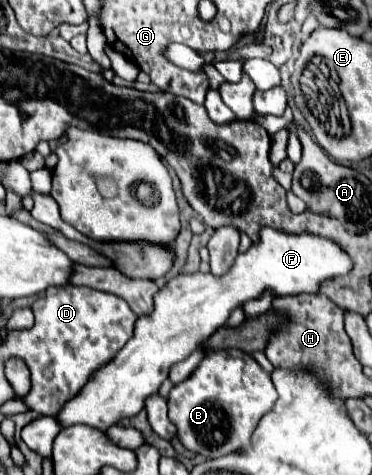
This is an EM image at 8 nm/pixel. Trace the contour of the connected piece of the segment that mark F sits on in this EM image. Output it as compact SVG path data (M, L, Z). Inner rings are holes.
M262 228L260 242L252 244L248 252L238 254L234 266L224 276L214 274L178 274L172 278L156 296L154 296L154 312L150 316L142 316L136 322L134 338L118 352L118 356L108 362L102 370L96 372L96 376L80 390L78 396L74 396L70 402L64 404L64 408L58 412L60 424L72 426L72 424L86 424L98 430L106 430L108 426L116 424L122 418L136 416L144 408L144 400L158 392L160 384L168 378L168 370L172 364L188 358L196 346L206 342L212 332L222 328L238 306L242 306L248 300L258 300L264 292L270 292L272 298L280 296L296 296L296 294L318 294L320 284L324 280L330 280L334 276L346 276L352 270L352 262L348 254L330 238L316 236L316 234L286 234L278 232L274 228Z

